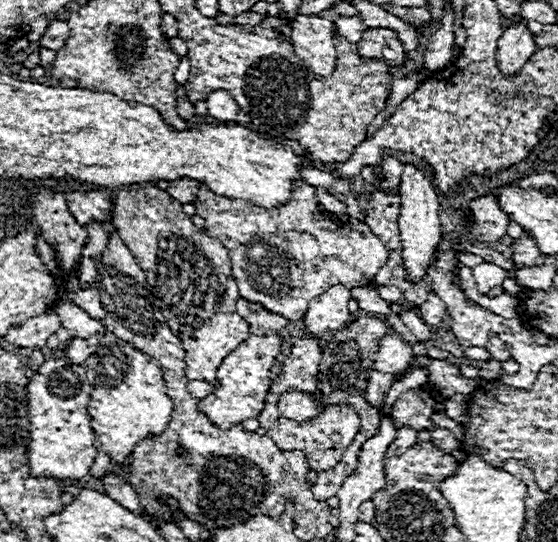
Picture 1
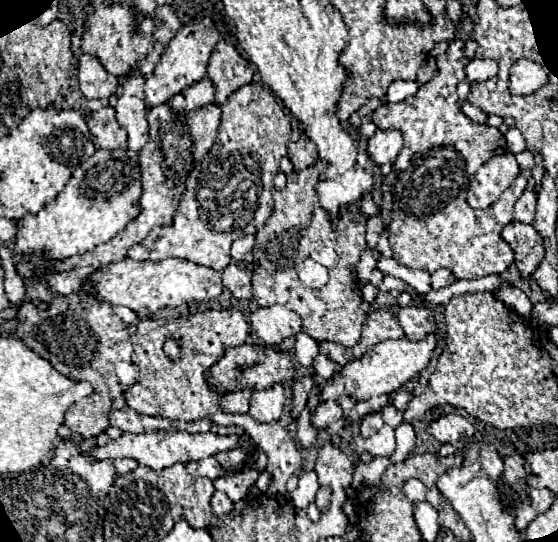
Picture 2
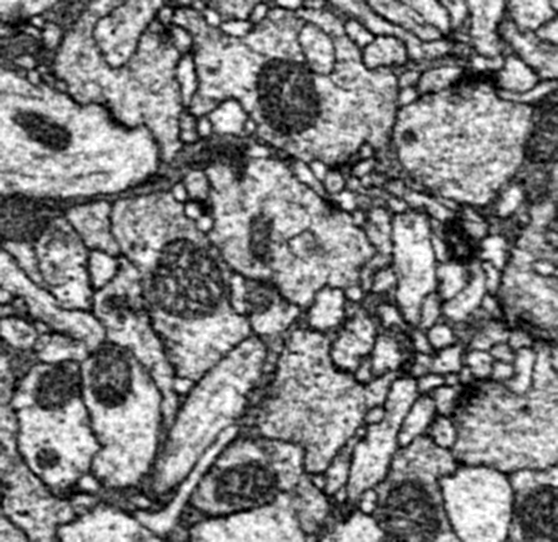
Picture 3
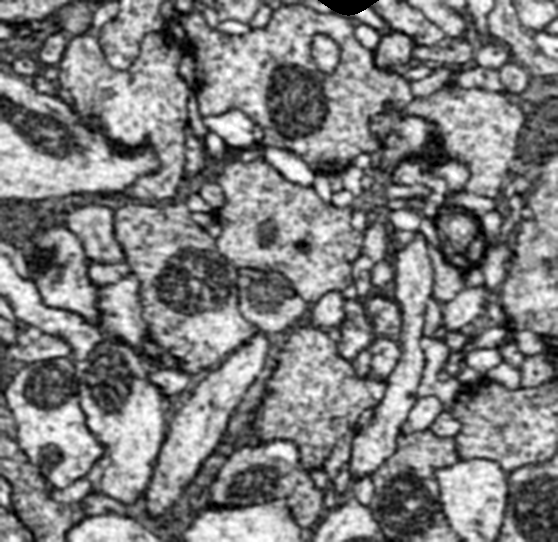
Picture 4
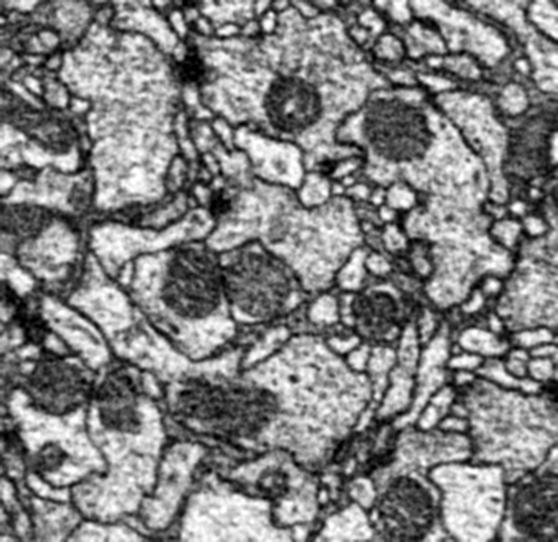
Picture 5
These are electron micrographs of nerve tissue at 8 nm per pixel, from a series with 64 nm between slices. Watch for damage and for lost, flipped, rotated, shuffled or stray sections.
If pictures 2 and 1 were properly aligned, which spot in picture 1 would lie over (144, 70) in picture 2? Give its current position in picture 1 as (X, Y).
(54, 283)

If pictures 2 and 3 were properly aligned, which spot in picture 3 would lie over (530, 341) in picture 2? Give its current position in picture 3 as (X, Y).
(457, 90)

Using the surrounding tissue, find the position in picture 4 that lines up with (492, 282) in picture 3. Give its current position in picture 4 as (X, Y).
(495, 281)

